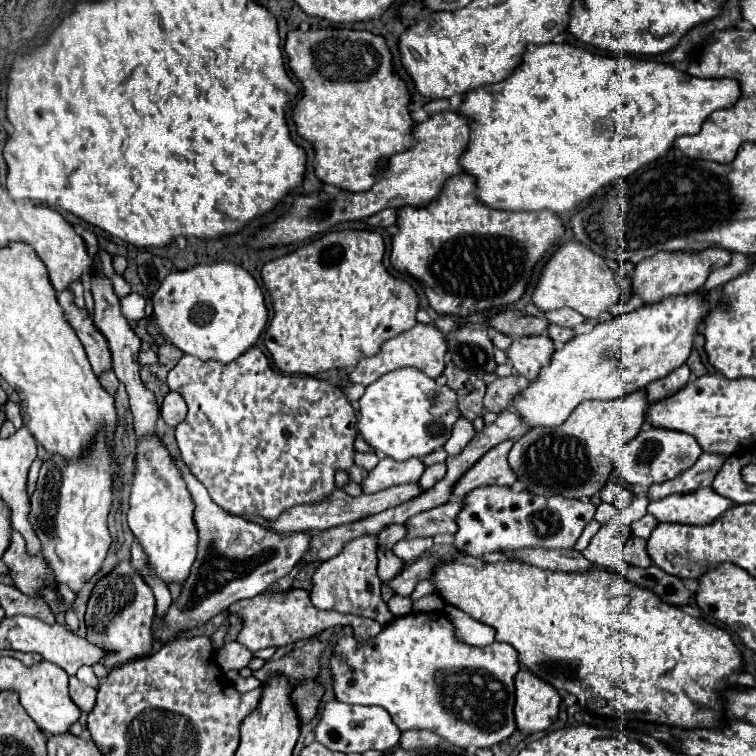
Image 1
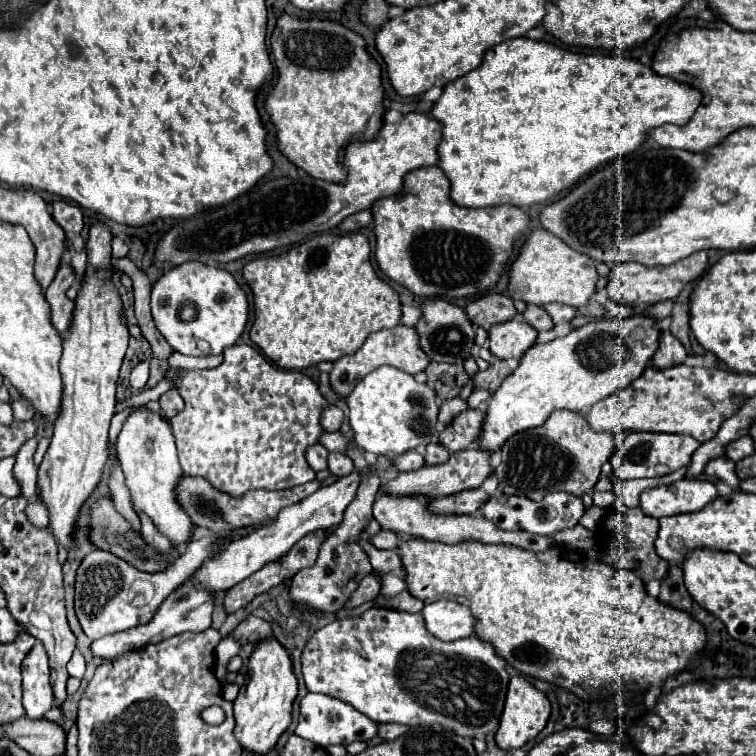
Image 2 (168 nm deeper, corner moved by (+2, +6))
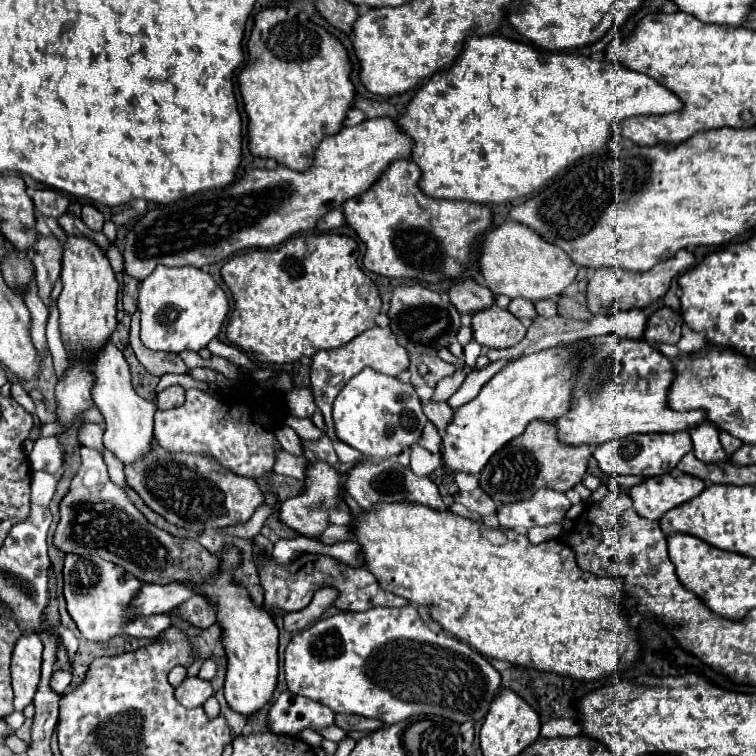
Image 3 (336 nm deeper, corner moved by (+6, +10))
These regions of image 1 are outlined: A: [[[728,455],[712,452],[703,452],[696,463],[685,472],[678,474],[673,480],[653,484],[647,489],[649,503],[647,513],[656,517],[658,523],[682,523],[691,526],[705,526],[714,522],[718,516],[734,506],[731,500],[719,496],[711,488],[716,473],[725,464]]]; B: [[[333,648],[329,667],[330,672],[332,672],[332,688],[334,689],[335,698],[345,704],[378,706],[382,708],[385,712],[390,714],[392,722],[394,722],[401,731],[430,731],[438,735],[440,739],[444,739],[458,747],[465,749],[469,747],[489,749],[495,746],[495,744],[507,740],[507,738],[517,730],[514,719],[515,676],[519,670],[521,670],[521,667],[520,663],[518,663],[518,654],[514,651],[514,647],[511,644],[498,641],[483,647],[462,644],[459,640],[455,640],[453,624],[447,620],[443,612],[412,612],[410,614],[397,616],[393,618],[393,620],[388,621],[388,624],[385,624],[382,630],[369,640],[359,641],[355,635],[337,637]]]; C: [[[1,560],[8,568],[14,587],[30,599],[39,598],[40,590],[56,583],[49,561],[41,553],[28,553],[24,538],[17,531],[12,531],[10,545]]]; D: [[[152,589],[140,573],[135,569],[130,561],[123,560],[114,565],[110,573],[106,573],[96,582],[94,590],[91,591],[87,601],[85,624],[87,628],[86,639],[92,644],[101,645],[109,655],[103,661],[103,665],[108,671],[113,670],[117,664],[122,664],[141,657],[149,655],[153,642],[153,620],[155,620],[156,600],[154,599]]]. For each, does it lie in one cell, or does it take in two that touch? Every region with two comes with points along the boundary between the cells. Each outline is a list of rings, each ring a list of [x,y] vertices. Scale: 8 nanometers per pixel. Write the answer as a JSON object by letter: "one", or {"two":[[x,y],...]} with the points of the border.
{"A":{"two":[[710,487],[698,487],[692,491],[670,493],[664,497],[649,501]]},"B":"one","C":"one","D":"one"}

